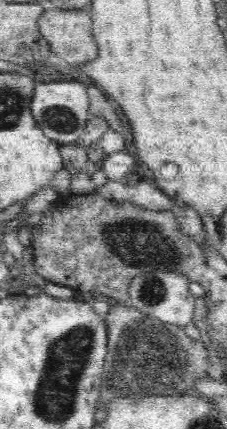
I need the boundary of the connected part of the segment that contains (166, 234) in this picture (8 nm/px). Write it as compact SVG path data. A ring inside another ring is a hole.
M93 192L70 193L68 196L59 197L49 210L42 214L41 224L31 228L31 248L36 272L49 283L69 287L77 294L97 292L111 298L113 303L126 304L129 298L129 284L137 276L149 272L173 270L187 277L190 282L205 281L207 257L204 248L183 234L172 211L145 210L139 205L114 201Z

